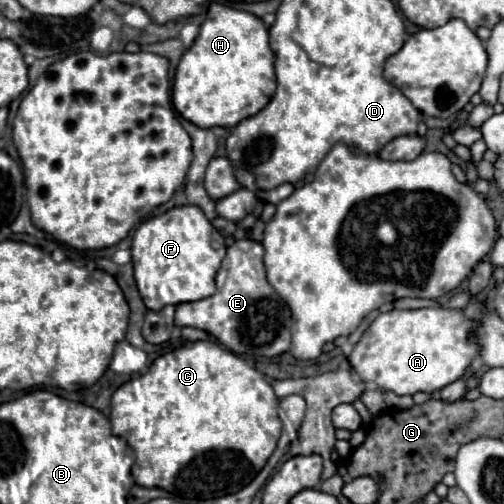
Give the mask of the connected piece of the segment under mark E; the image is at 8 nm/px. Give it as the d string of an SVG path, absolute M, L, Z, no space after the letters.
M246 237L232 243L216 275L216 293L200 301L176 305L176 325L198 327L238 355L274 357L288 351L292 325L290 309L266 281L262 255L264 249L254 239Z

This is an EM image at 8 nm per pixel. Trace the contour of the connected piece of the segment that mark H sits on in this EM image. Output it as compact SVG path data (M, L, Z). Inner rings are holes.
M210 3L208 17L190 49L182 55L172 87L176 111L190 123L210 127L236 127L242 119L256 115L276 91L274 53L268 45L268 29L252 13Z

